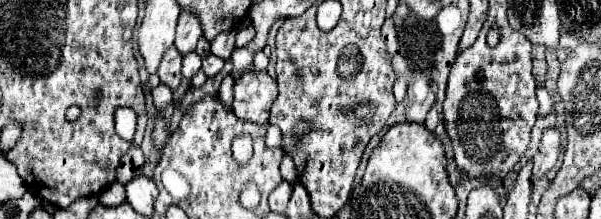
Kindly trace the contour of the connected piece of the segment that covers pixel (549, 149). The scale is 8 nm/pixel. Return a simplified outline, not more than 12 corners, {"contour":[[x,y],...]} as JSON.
{"contour":[[557,128],[543,130],[533,156],[533,184],[539,184],[559,156]]}

